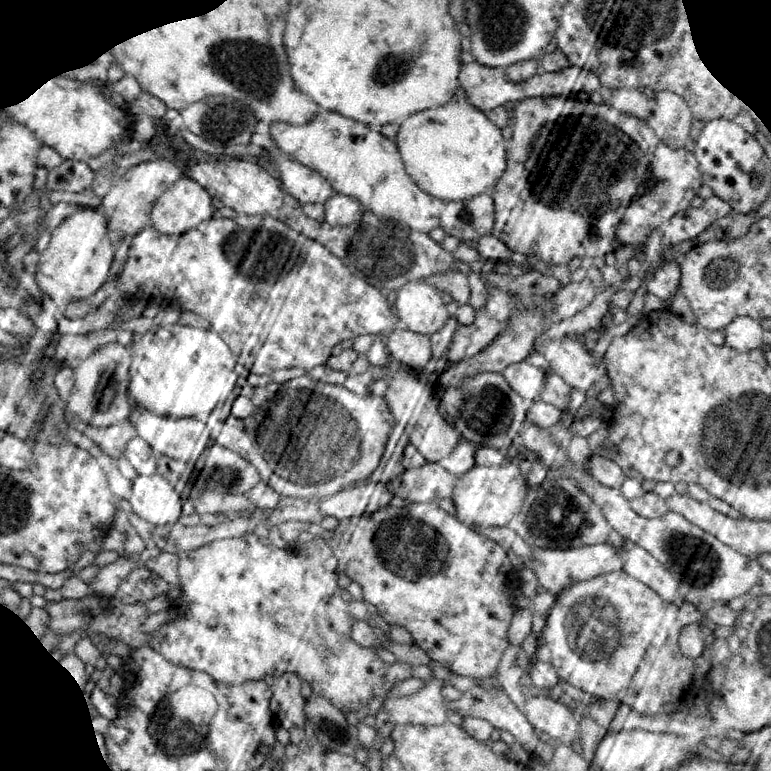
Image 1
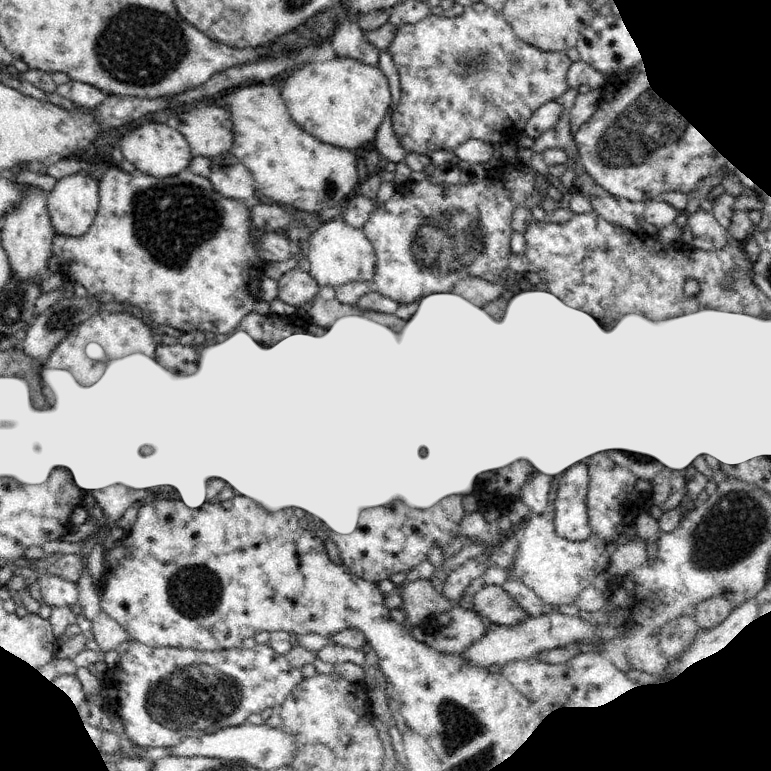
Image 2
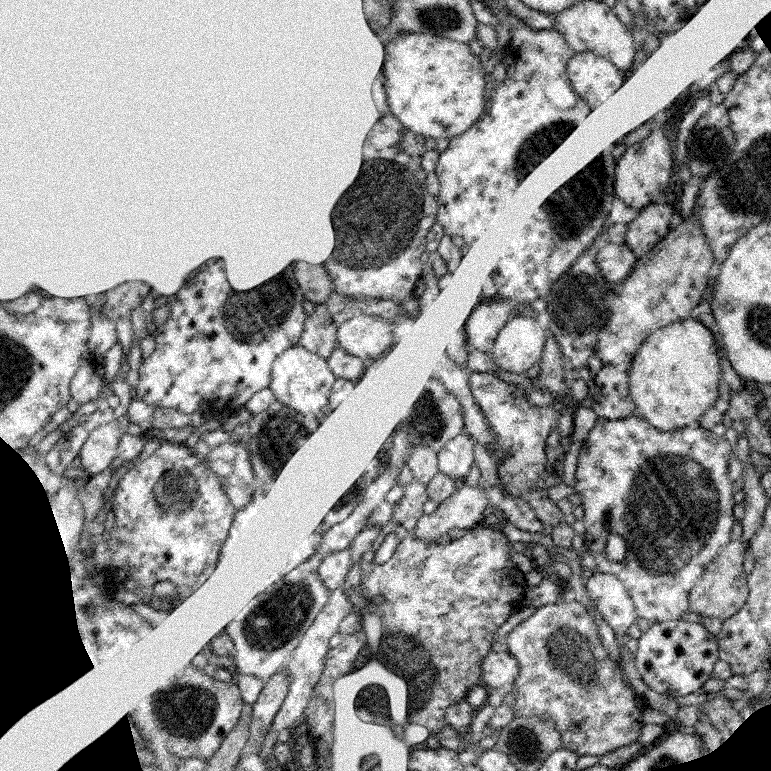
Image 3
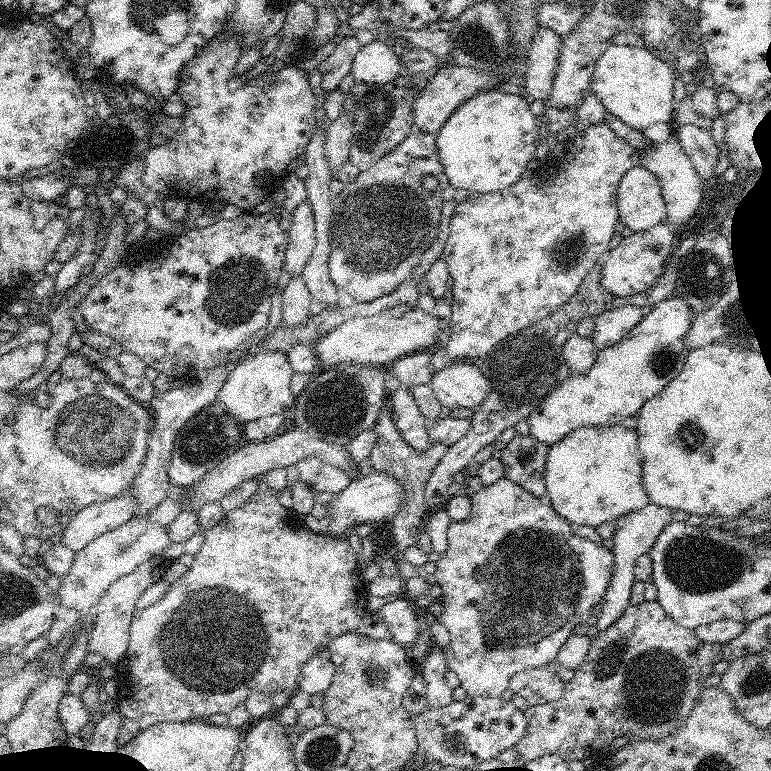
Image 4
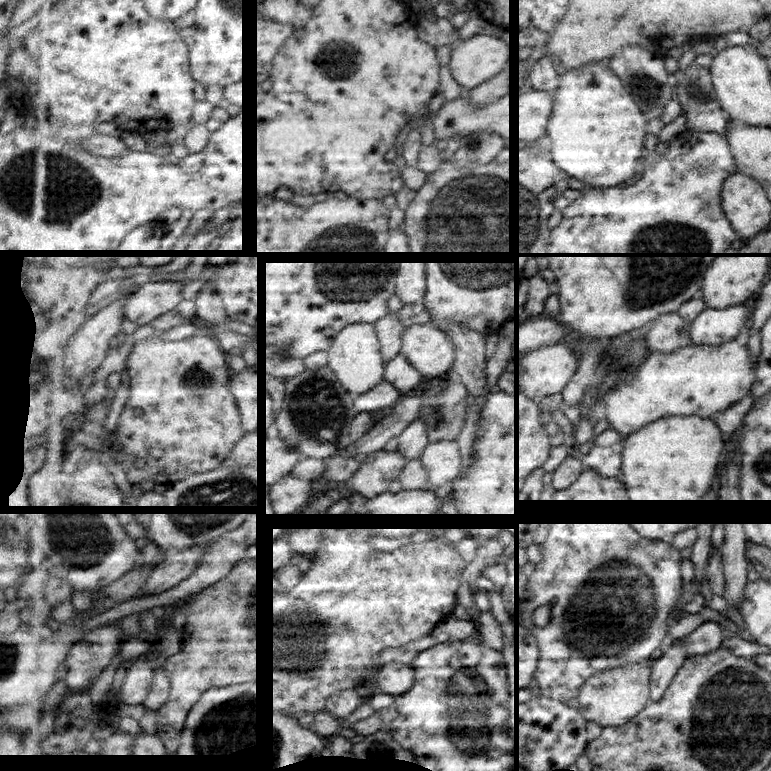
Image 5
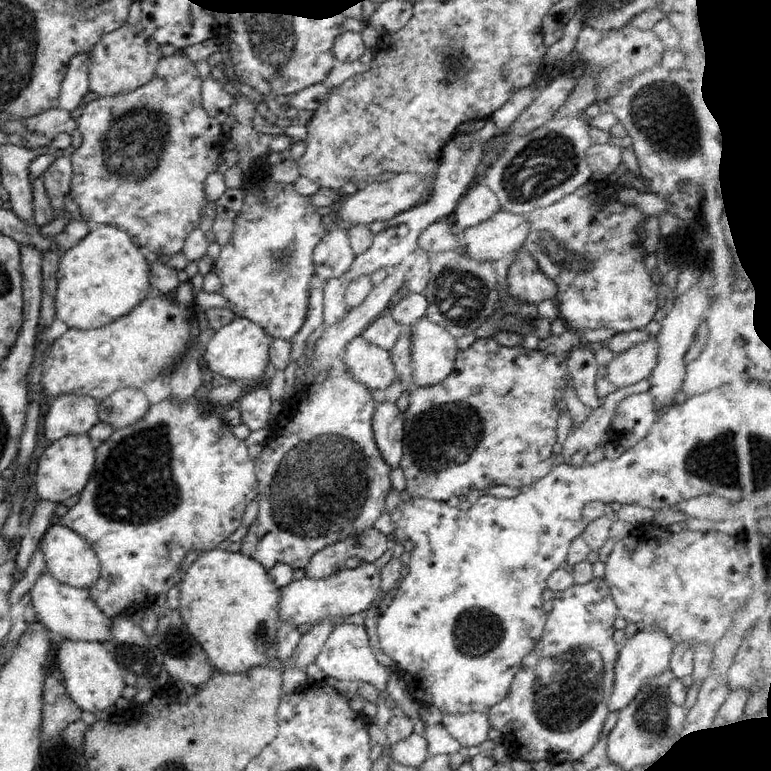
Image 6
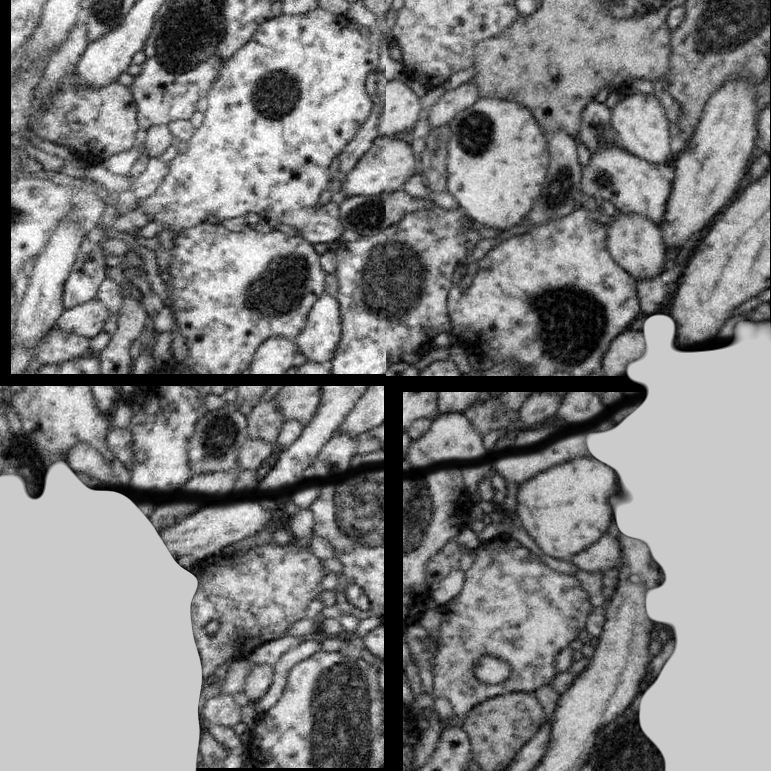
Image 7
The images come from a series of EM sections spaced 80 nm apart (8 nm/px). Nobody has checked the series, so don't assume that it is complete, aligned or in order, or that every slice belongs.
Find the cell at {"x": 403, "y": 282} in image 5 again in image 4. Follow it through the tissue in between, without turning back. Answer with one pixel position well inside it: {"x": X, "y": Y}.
{"x": 302, "y": 241}

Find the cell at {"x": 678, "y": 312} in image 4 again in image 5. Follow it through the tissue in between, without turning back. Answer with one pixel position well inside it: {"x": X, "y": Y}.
{"x": 699, "y": 380}

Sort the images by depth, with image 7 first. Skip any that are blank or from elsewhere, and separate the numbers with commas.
7, 2, 6, 5, 3, 1, 4

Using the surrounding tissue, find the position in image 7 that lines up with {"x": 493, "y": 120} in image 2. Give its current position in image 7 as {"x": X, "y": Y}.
{"x": 458, "y": 618}

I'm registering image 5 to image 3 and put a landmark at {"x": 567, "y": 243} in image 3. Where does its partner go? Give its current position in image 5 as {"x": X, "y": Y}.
{"x": 640, "y": 304}

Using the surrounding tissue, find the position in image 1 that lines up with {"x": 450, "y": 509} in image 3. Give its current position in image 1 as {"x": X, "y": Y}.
{"x": 581, "y": 388}

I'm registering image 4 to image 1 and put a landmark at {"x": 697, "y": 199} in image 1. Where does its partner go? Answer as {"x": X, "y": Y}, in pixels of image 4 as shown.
{"x": 455, "y": 681}

